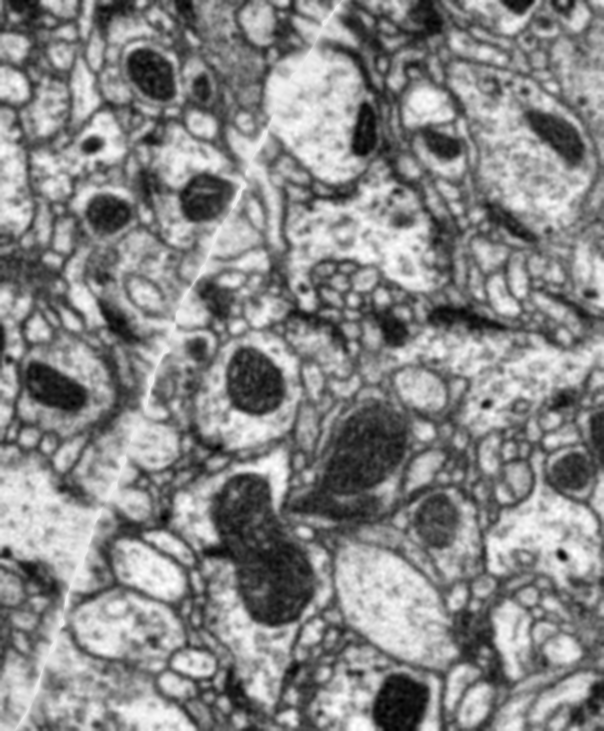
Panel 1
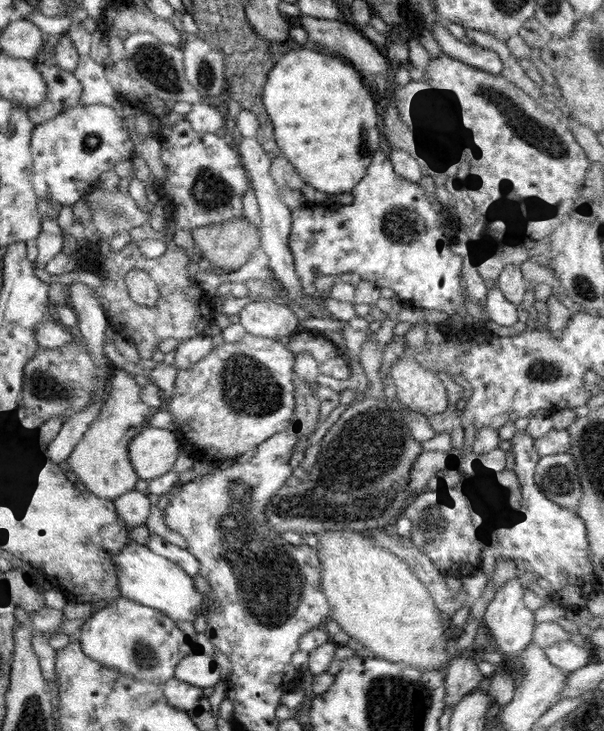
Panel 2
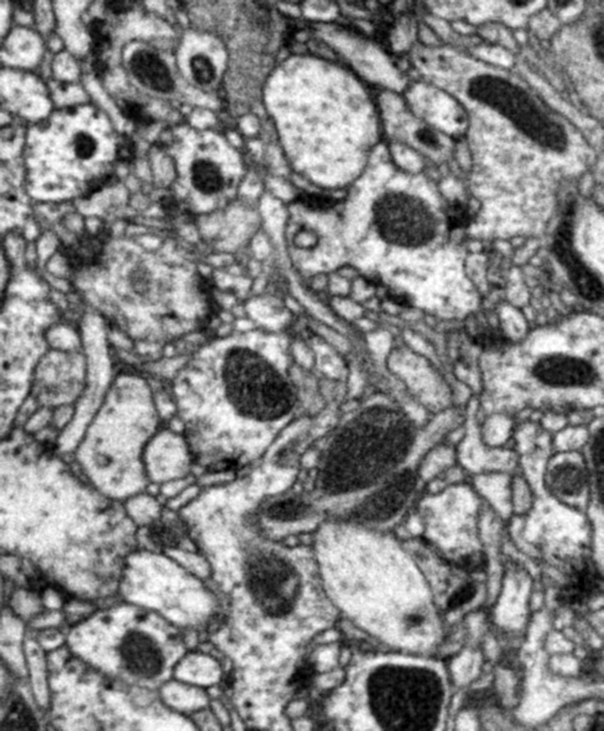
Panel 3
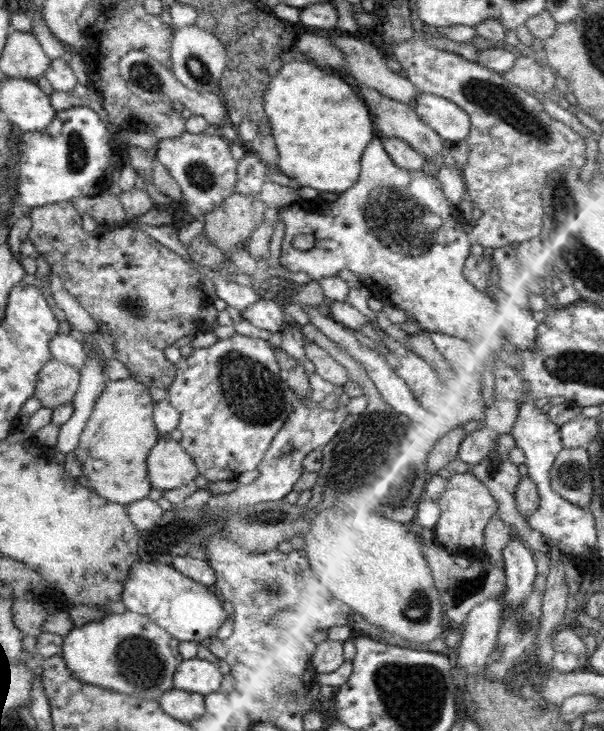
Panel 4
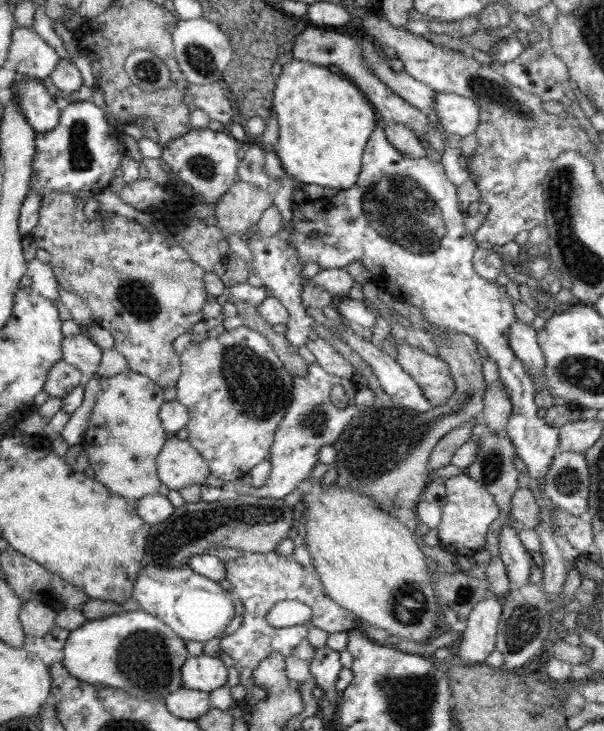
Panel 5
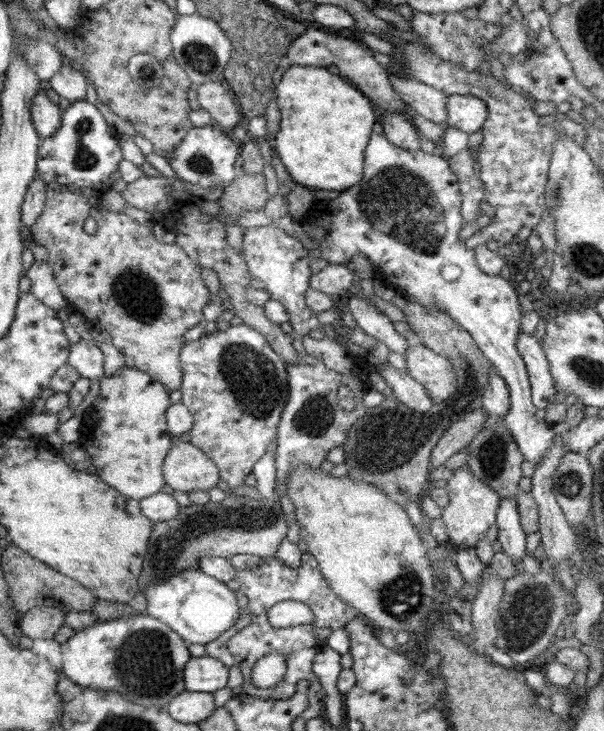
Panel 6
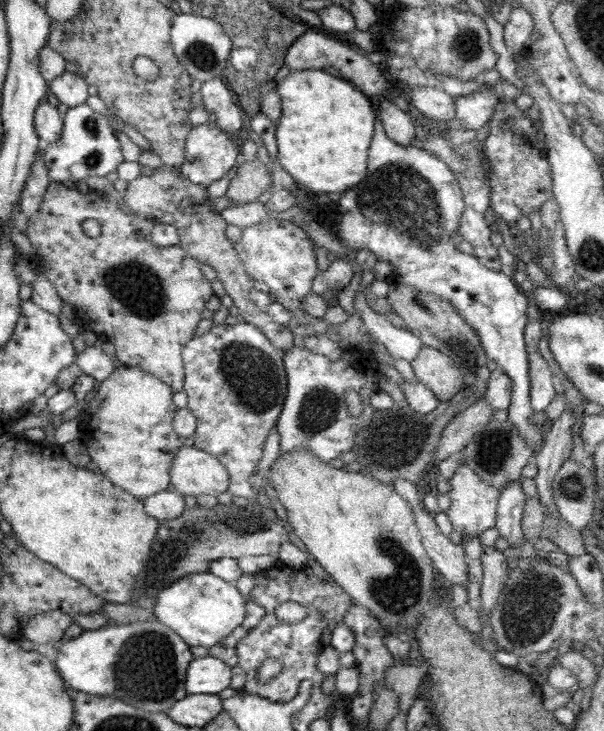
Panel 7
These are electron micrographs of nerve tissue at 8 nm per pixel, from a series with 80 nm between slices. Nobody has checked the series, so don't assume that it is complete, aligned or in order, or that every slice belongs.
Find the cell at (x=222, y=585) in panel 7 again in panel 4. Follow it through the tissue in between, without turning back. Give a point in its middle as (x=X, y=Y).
(x=185, y=610)

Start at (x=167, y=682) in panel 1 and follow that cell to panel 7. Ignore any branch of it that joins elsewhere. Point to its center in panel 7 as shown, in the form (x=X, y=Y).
(x=194, y=711)

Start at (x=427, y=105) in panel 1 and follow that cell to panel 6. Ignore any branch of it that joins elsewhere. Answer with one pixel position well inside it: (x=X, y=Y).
(x=465, y=113)

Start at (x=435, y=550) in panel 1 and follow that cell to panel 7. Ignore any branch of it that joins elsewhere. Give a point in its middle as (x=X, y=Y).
(x=473, y=504)

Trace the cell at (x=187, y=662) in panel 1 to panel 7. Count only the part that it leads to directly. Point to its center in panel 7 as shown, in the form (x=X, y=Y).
(x=205, y=676)

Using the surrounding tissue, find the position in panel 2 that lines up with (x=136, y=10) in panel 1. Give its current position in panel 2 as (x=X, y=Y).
(x=141, y=2)

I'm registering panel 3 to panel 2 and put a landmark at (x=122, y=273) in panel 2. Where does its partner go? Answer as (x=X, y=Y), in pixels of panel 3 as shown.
(x=121, y=267)

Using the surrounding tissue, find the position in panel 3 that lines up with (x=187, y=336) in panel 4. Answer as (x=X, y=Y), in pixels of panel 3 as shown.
(x=191, y=331)

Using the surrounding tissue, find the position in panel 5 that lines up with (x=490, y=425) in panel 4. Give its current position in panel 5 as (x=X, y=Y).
(x=486, y=430)

